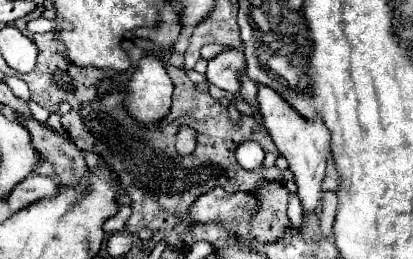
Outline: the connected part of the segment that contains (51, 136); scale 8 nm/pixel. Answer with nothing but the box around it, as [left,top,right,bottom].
[16,114,88,186]

